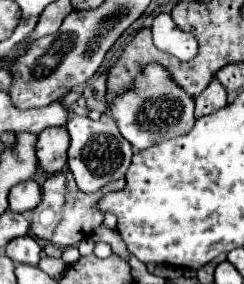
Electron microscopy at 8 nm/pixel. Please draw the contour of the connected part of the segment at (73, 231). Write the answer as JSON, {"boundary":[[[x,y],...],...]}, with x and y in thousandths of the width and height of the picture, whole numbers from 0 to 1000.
{"boundary":[[[225,609],[209,616],[184,651],[176,651],[176,708],[160,729],[143,729],[119,764],[127,764],[127,813],[184,849],[209,849],[242,863],[250,877],[316,863],[332,842],[365,835],[398,792],[422,785],[422,750],[389,736],[389,715],[430,687],[430,680],[496,673],[512,658],[512,627],[459,637],[381,683],[340,680],[307,665],[307,630],[291,609]]]}

